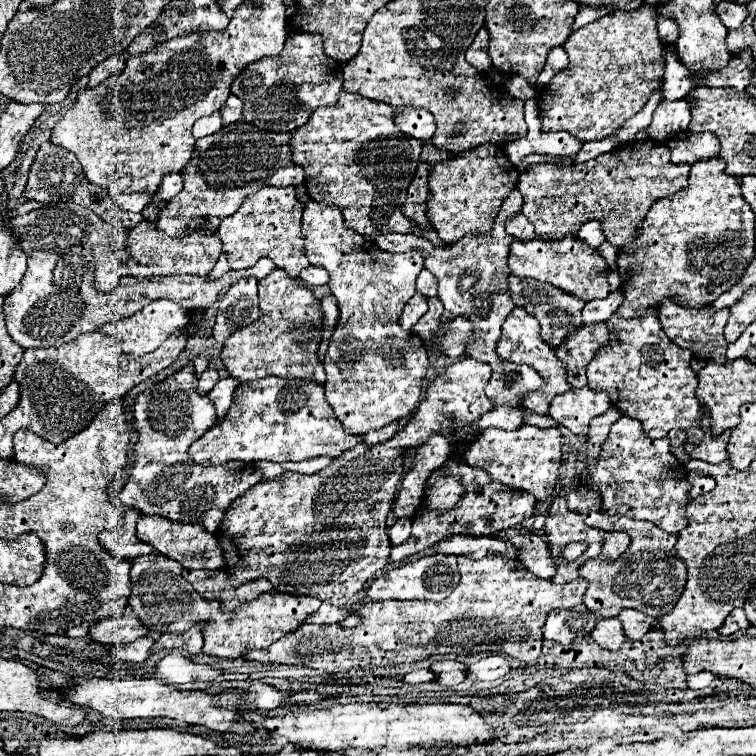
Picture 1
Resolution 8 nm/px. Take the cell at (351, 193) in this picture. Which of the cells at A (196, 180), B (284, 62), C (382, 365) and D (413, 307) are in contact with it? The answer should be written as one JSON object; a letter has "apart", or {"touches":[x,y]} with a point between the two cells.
{"A":{"touches":[294,162]},"B":{"touches":[316,108]},"C":{"touches":[343,218]},"D":"apart"}

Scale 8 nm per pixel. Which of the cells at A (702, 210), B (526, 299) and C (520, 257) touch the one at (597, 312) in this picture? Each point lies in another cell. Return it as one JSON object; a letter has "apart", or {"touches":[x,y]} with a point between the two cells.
{"A":{"touches":[623,299]},"B":{"touches":[577,325]},"C":{"touches":[599,298]}}

